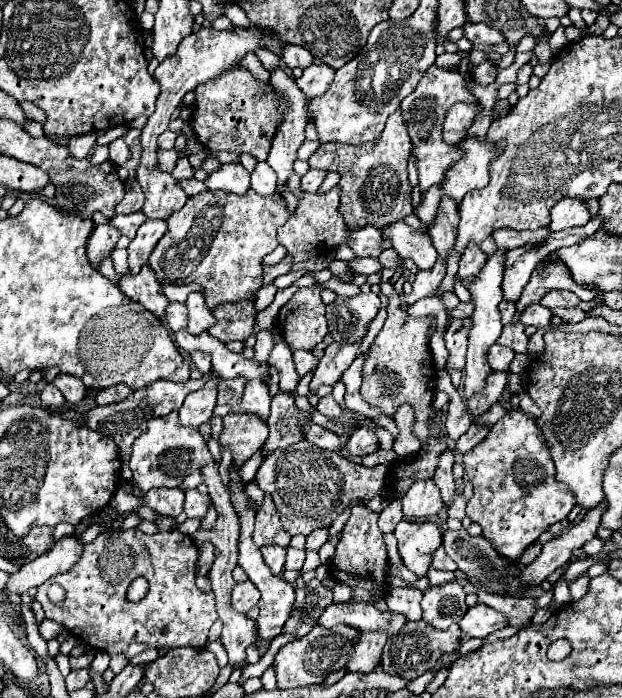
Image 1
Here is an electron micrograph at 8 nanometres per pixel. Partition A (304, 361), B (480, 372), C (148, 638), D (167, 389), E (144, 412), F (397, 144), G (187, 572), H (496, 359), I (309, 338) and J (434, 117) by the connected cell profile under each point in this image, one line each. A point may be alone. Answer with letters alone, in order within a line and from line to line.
A
B
C G
D E
F
H
I
J

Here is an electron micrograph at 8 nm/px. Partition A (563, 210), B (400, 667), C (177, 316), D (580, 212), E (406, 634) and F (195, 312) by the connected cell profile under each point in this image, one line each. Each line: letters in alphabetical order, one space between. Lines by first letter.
A D
B E
C
F

